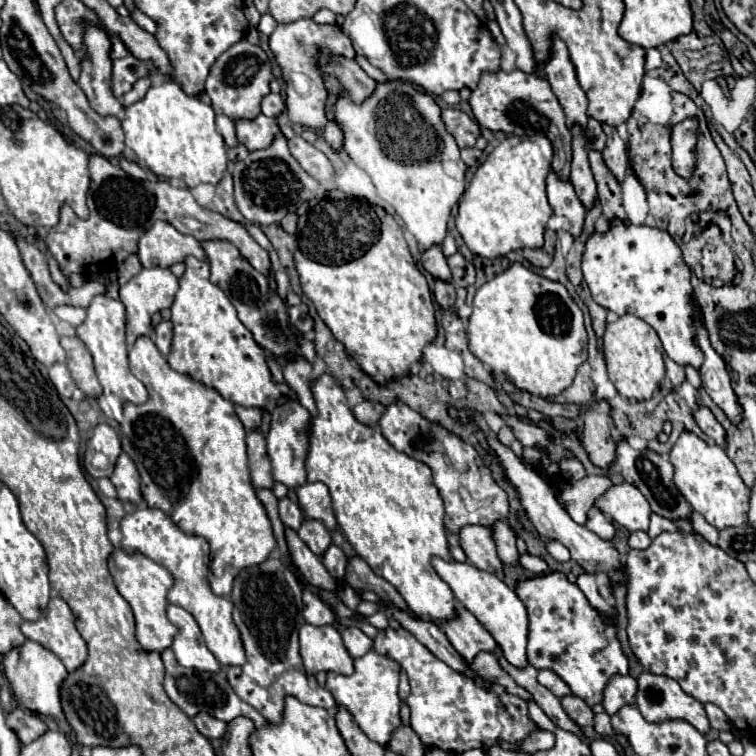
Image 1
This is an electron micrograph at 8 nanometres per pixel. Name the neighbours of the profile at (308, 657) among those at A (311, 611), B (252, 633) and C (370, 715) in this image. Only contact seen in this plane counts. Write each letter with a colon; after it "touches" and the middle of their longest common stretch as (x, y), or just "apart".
A: touches (318, 625)
B: touches (300, 654)
C: touches (344, 674)

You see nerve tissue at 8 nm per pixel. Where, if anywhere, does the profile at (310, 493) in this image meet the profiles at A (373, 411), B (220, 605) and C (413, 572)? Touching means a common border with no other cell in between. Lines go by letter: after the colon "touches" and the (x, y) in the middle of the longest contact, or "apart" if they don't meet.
A: apart
B: apart
C: touches (330, 497)

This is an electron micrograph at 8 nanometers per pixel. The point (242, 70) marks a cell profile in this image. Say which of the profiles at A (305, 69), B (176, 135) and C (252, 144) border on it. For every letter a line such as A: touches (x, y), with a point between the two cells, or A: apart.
A: touches (271, 56)
B: touches (211, 104)
C: touches (248, 118)

